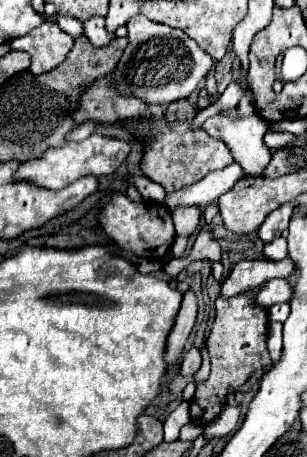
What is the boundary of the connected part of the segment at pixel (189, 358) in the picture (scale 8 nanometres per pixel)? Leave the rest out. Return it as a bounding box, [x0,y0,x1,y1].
[180,347,202,377]

